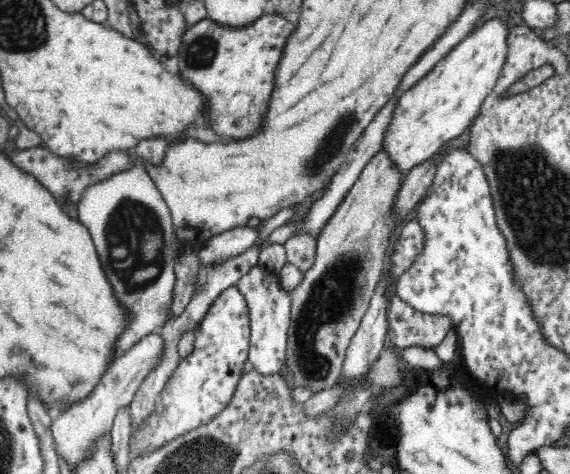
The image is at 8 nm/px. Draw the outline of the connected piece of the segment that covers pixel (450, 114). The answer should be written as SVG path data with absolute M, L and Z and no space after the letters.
M500 18L490 19L463 38L424 78L402 94L387 128L383 148L404 172L437 155L445 142L458 138L471 126L508 62L509 32L513 28Z

